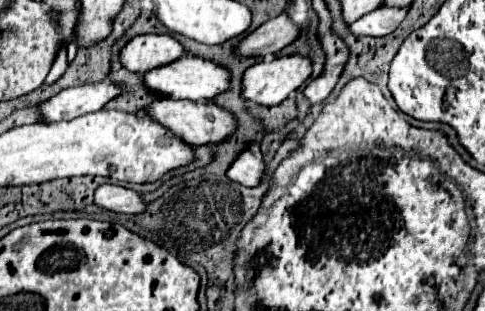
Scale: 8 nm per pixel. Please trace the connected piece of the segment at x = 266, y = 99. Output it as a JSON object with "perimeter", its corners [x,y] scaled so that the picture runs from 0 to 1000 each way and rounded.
{"perimeter":[[[623,177],[565,183],[520,209],[499,254],[499,312],[536,338],[577,338],[643,241],[643,196]]]}

